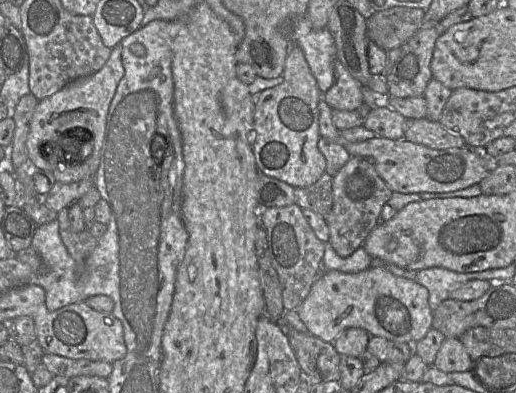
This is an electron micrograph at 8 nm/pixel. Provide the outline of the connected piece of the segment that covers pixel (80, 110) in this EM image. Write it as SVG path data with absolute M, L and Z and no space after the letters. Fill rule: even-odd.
M120 43L111 49L111 54L105 65L96 73L81 77L66 84L61 90L53 95L39 100L33 113L30 129L26 140L27 154L30 163L38 169L53 171L56 168L71 166L80 161L73 161L75 157L83 154L90 155L94 143L102 143L100 148L99 160L101 158L101 149L103 146L107 114L110 103L114 97L117 86L124 76L124 66L121 59ZM62 135L75 135L82 137L82 145L77 151L65 149Z

